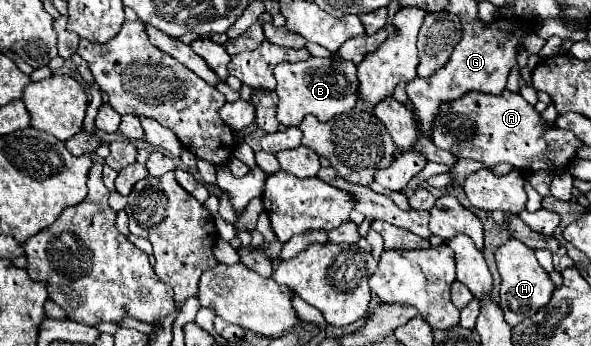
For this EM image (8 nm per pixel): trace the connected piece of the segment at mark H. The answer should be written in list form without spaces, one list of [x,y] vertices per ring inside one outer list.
[[[509,239],[505,245],[501,245],[497,249],[495,261],[499,267],[499,275],[501,275],[501,301],[499,301],[499,305],[505,313],[505,321],[511,327],[515,327],[523,319],[533,317],[541,307],[545,307],[551,301],[555,285],[549,279],[549,273],[537,263],[535,251],[517,239]]]

